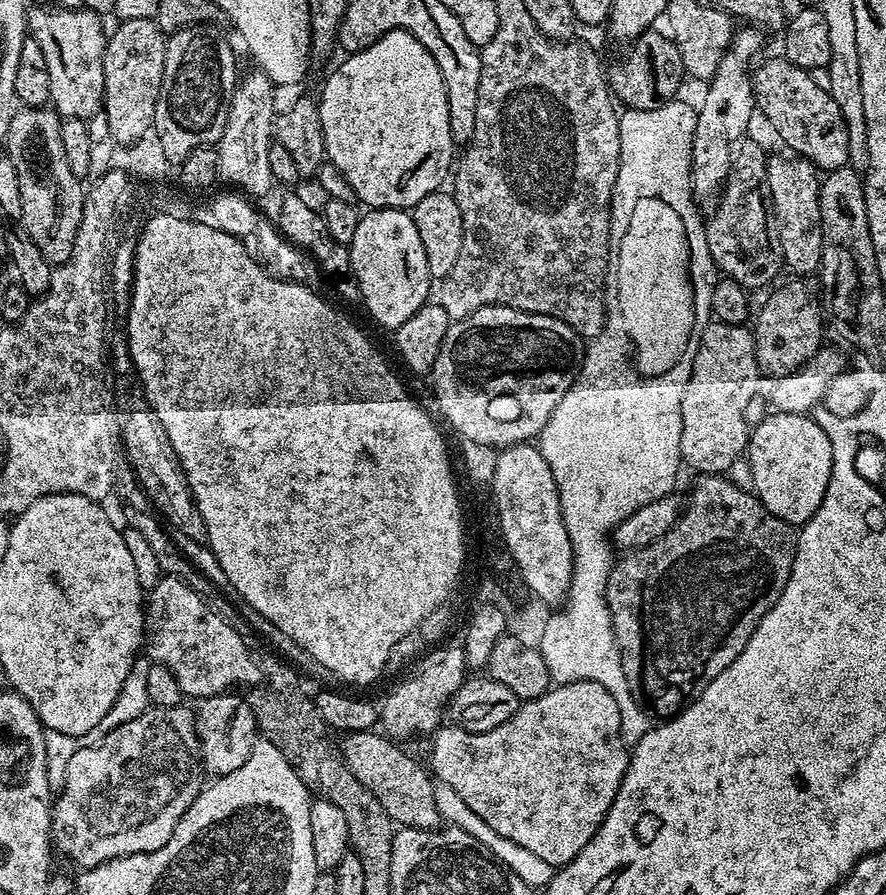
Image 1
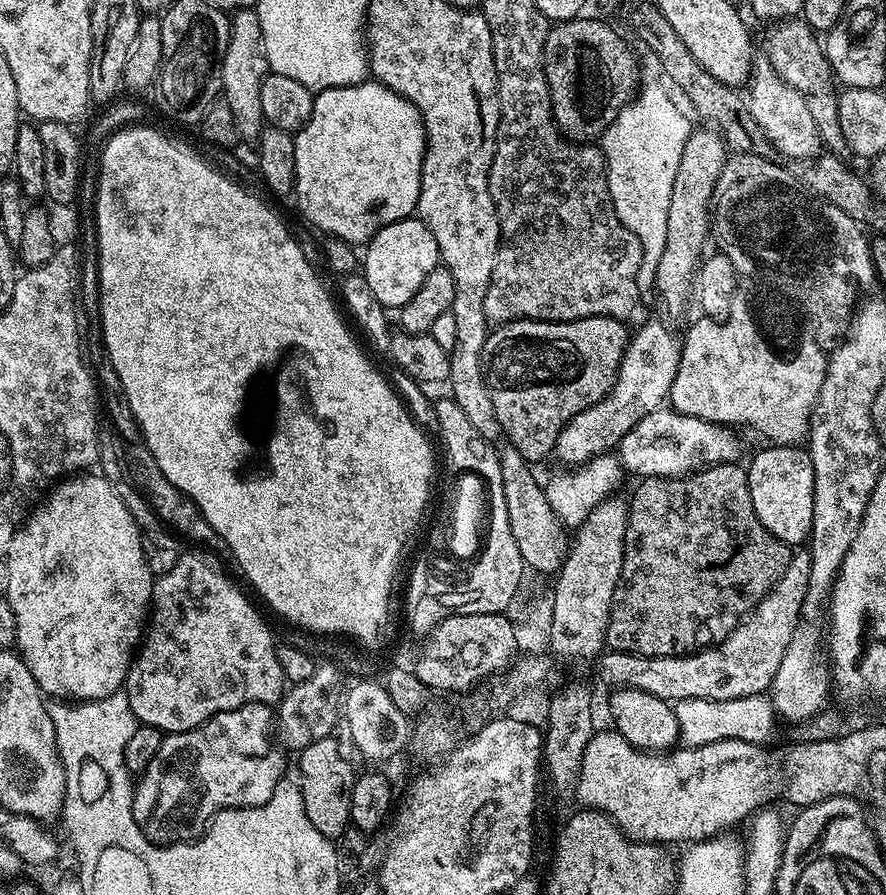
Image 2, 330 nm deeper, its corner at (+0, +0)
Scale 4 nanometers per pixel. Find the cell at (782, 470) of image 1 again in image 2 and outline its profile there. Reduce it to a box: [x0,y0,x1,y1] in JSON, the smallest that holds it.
[746,446,814,545]

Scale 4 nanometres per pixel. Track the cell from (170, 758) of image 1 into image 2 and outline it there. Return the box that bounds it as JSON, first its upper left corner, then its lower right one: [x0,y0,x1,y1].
[132,704,285,842]

